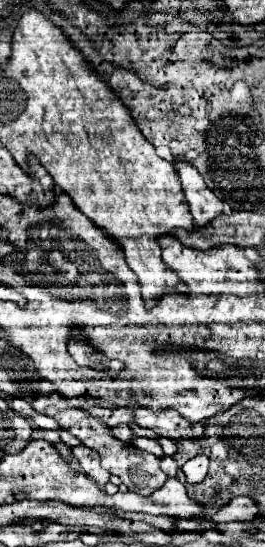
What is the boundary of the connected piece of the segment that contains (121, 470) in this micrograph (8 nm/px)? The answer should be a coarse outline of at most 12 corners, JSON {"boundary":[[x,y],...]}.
{"boundary":[[34,395],[32,407],[54,417],[98,451],[102,467],[138,493],[166,483],[156,455],[112,437],[102,419],[68,397]]}

